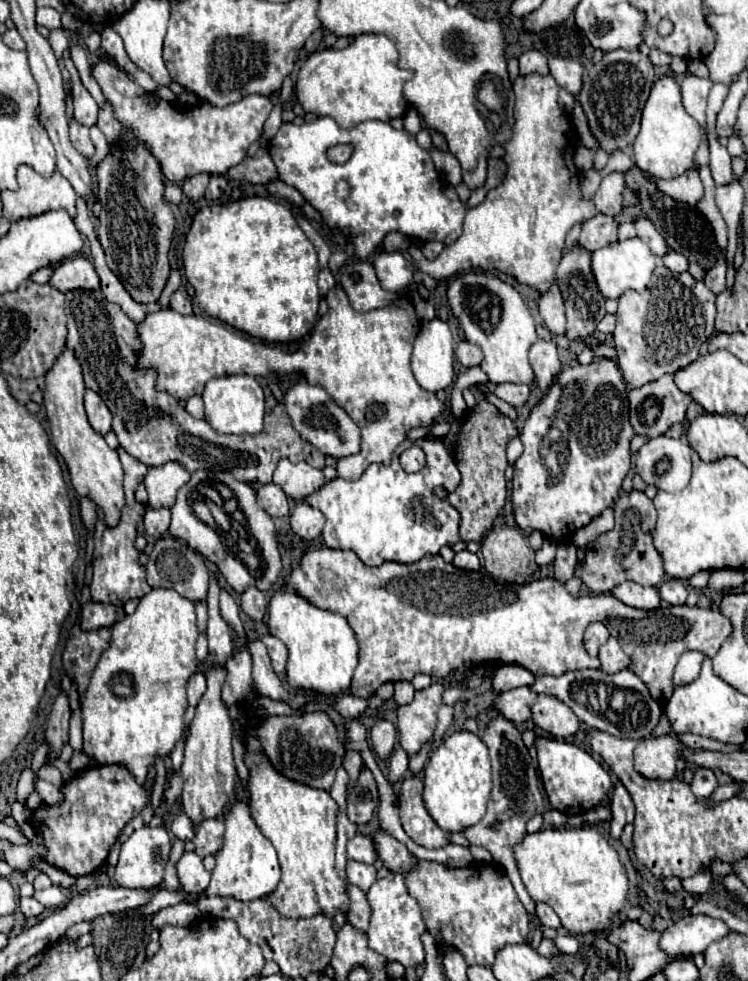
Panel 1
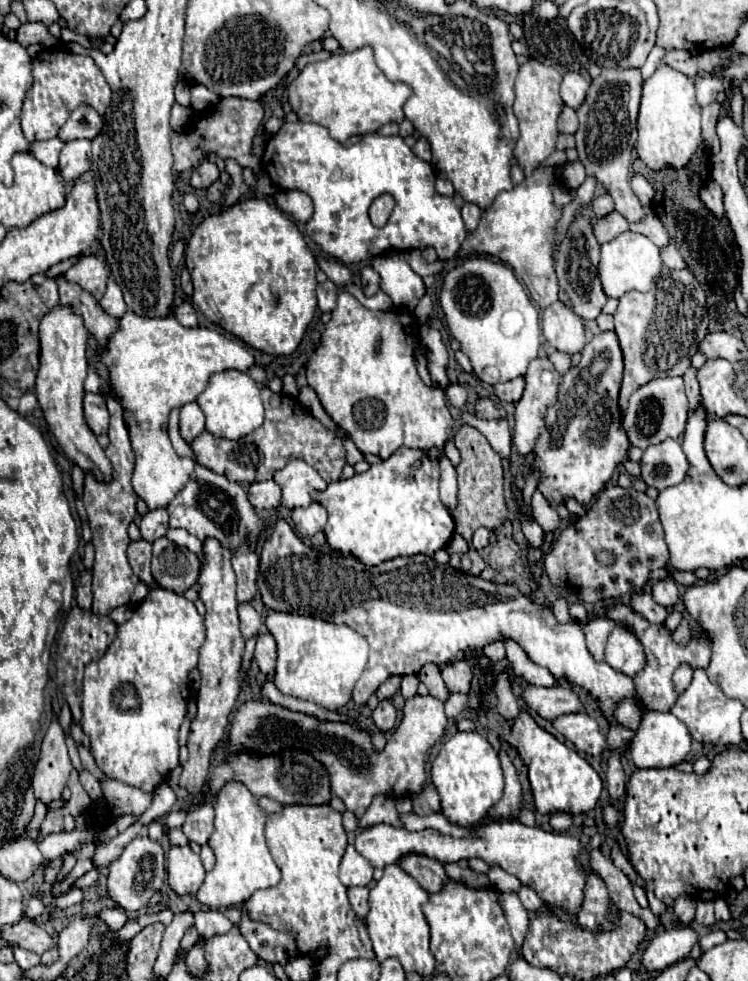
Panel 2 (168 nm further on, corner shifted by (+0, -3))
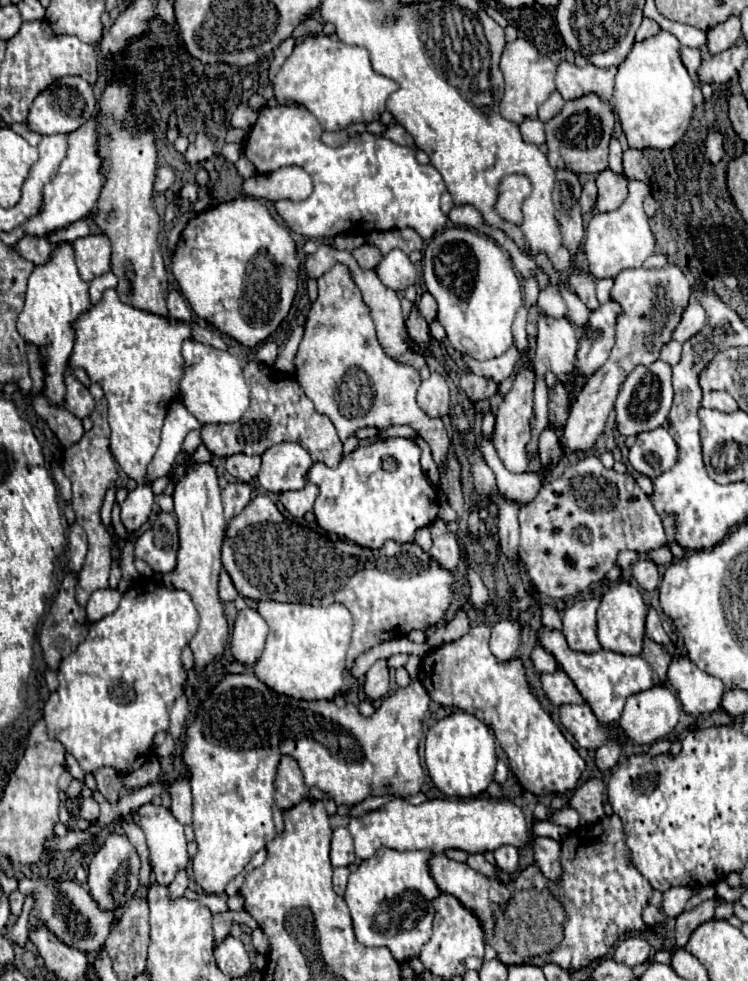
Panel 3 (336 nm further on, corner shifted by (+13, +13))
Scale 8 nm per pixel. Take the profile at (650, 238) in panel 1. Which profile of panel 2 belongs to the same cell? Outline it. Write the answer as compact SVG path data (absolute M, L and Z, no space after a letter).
M603 68L601 74L589 84L587 98L579 106L579 130L575 134L579 160L585 164L587 174L595 176L615 200L615 210L625 216L627 222L641 222L651 214L649 206L643 206L629 186L631 176L631 152L637 140L637 112L641 102L643 78L639 68Z

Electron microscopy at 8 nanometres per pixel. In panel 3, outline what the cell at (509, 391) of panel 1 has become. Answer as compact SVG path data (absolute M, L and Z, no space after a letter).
M514 346L508 348L508 352L504 352L502 356L492 358L492 360L476 360L476 358L472 358L472 356L468 356L468 354L462 356L464 364L466 364L474 374L478 374L478 376L482 376L482 378L488 378L488 380L494 380L496 384L500 384L502 380L506 380L506 378L514 372L518 358L520 358L520 356L518 356L518 350L516 350Z

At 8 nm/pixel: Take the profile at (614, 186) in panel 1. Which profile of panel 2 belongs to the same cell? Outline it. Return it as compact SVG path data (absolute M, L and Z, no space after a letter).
M605 192L605 194L597 196L597 198L591 202L591 208L593 208L593 212L597 214L597 218L603 218L603 216L607 216L609 212L615 210L615 204L613 204L613 198Z

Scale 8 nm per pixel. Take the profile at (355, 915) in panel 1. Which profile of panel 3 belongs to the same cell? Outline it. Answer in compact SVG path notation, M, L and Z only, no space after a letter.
M334 868L334 892L336 892L338 896L342 896L344 890L346 890L348 874L350 874L348 868Z

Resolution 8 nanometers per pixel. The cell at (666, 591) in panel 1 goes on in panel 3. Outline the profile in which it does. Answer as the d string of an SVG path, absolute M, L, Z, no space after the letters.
M640 558L634 566L632 566L632 576L638 582L640 588L644 590L654 590L660 582L660 574L656 564L650 558Z

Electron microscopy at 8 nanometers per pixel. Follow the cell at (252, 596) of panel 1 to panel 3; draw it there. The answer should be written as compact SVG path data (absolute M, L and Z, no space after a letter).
M228 482L228 486L222 490L222 504L224 504L224 516L226 520L232 520L236 514L244 510L244 506L250 502L252 488L246 482Z

